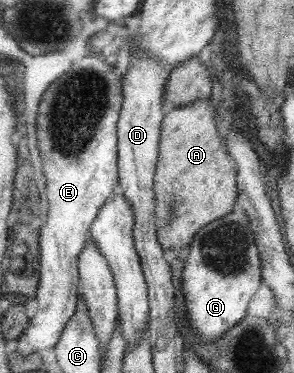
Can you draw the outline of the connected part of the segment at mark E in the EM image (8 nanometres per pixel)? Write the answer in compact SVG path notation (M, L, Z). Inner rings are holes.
M89 55L81 58L77 62L73 62L66 73L56 78L47 88L43 91L40 96L39 103L37 105L37 111L35 116L35 136L36 136L36 148L39 151L39 158L41 159L41 171L39 175L45 183L45 198L47 198L47 215L45 216L45 224L39 228L38 233L38 256L39 256L39 267L38 267L38 283L35 292L35 298L37 299L37 311L33 316L28 319L28 324L25 330L20 334L16 340L16 353L26 355L43 348L53 348L54 344L58 341L59 335L66 325L66 322L73 316L76 309L75 299L77 299L77 284L78 284L78 268L76 267L78 254L81 252L85 241L88 239L89 228L99 207L108 199L112 194L113 190L116 190L117 185L117 152L116 152L116 122L119 116L120 104L122 103L122 92L120 89L121 78L117 77L113 73L114 67L103 63L102 55Z

